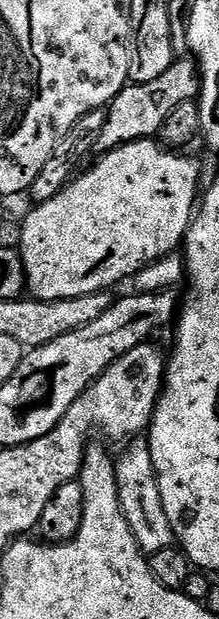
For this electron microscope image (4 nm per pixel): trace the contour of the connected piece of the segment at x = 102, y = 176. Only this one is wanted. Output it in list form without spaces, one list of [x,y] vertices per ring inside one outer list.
[[[155,139],[134,141],[117,147],[111,153],[102,154],[98,158],[100,161],[91,170],[88,168],[86,171],[80,172],[70,185],[63,188],[61,195],[49,199],[49,203],[34,206],[30,210],[32,213],[23,221],[23,234],[20,235],[19,242],[17,242],[19,254],[23,256],[24,271],[27,276],[26,292],[37,301],[56,301],[57,299],[73,299],[77,295],[89,295],[102,289],[111,291],[114,290],[113,287],[118,281],[123,281],[126,277],[127,280],[134,278],[135,274],[141,272],[149,263],[176,252],[184,244],[187,228],[191,226],[193,214],[197,209],[197,198],[201,193],[199,165],[193,158],[186,157],[187,155],[186,152],[166,148]]]

